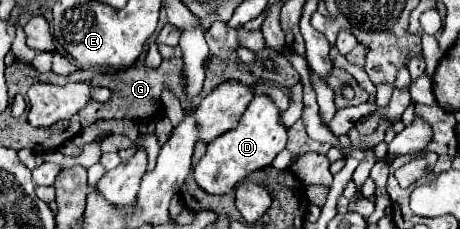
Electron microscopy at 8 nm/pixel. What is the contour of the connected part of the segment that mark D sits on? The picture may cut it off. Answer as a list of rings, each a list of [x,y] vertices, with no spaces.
[[[255,96],[243,112],[239,126],[207,144],[205,156],[193,166],[193,178],[207,194],[227,194],[245,176],[269,166],[285,144],[287,128],[279,124],[279,108],[267,96]]]

